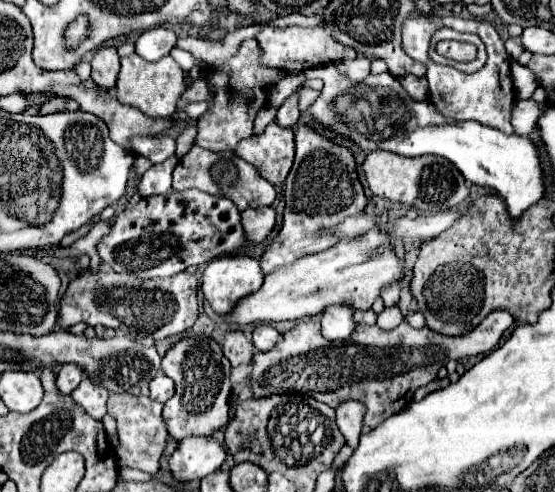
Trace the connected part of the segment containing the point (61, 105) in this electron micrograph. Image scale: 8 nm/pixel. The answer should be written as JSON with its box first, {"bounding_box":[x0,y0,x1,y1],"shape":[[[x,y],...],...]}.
{"bounding_box":[41,97,79,115],"shape":[[[51,97],[49,101],[45,101],[41,105],[41,115],[49,115],[49,113],[59,113],[59,111],[75,111],[79,109],[79,105],[73,99],[67,97]]]}

